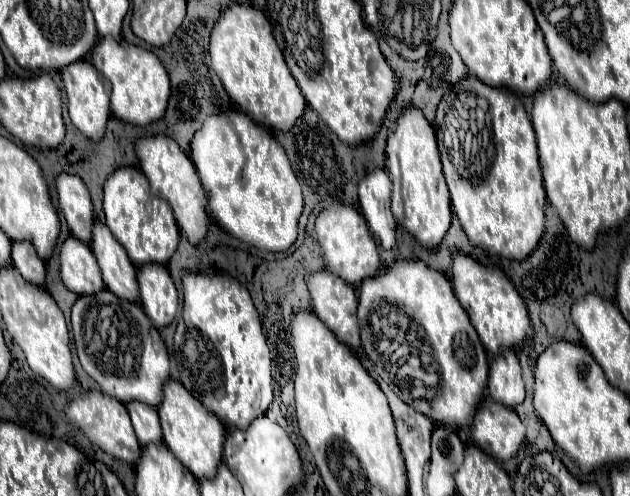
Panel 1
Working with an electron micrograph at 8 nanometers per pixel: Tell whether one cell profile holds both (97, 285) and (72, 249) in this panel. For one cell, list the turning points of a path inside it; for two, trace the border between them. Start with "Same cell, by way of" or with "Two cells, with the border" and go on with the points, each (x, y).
Same cell, by way of (89, 260)

